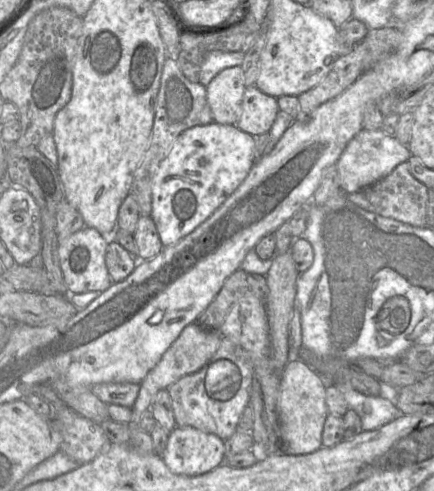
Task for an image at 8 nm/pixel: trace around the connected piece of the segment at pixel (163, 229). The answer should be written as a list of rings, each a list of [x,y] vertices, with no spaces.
[[[211,122],[183,131],[160,162],[152,180],[150,216],[163,247],[177,243],[209,218],[244,181],[255,162],[255,137],[241,131],[236,125]]]

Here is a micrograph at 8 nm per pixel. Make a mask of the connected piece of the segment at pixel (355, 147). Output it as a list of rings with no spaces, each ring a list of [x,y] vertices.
[[[361,129],[346,145],[336,165],[341,190],[354,193],[389,175],[400,163],[408,161],[411,152],[407,145],[400,143],[394,136],[381,130]]]

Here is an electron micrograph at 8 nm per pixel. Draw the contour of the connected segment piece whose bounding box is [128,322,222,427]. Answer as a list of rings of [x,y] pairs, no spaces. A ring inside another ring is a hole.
[[[194,322],[187,325],[178,338],[165,351],[159,362],[147,374],[140,383],[140,390],[132,408],[132,418],[128,423],[129,427],[139,427],[142,413],[149,410],[152,401],[158,391],[167,389],[180,378],[199,371],[215,354],[220,346],[222,335],[219,331],[204,328]]]

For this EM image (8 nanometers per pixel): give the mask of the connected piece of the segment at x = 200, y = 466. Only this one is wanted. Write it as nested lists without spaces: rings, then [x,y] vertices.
[[[176,426],[161,458],[173,474],[202,475],[225,463],[224,442],[215,434]]]

